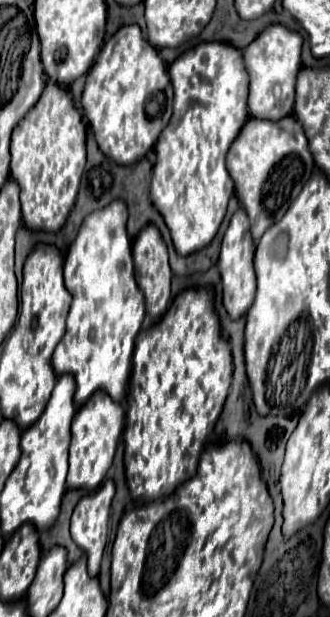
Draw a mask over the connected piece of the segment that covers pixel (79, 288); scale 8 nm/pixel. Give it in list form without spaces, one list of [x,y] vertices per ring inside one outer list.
[[[116,199],[108,207],[98,209],[90,213],[84,223],[80,225],[80,231],[74,239],[74,243],[68,249],[66,261],[64,261],[64,285],[72,295],[72,307],[68,313],[68,327],[66,335],[58,343],[54,355],[52,355],[52,367],[58,375],[70,373],[76,377],[76,399],[74,403],[82,407],[88,397],[102,389],[106,391],[112,401],[120,401],[126,391],[126,383],[132,373],[132,351],[136,335],[144,321],[144,295],[136,285],[134,279],[134,267],[132,267],[132,241],[126,231],[128,221],[128,209],[126,203]]]

